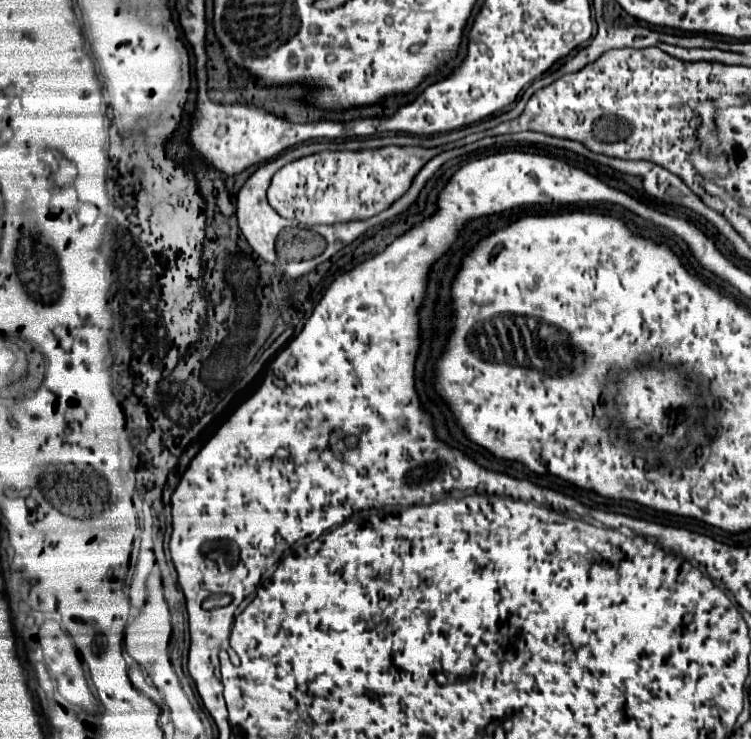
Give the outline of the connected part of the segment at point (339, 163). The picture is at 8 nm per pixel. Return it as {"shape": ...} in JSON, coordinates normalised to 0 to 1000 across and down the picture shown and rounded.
{"shape":[[[509,199],[485,204],[429,204],[375,226],[360,253],[357,275],[378,294],[405,304],[447,304],[474,296],[493,296],[514,286],[549,250],[557,231],[589,199]]]}

